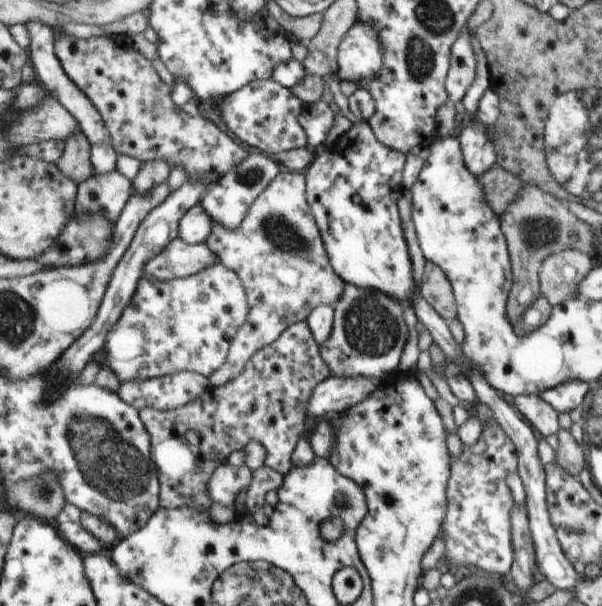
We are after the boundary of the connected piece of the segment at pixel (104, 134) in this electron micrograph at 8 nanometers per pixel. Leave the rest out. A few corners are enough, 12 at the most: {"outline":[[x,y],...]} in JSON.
{"outline":[[26,25],[36,80],[76,117],[95,174],[118,158],[102,113],[64,70],[54,28]]}

